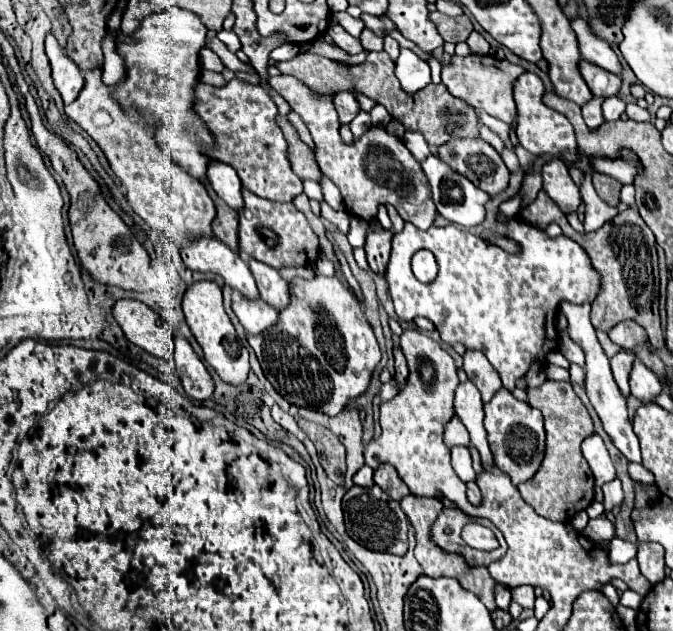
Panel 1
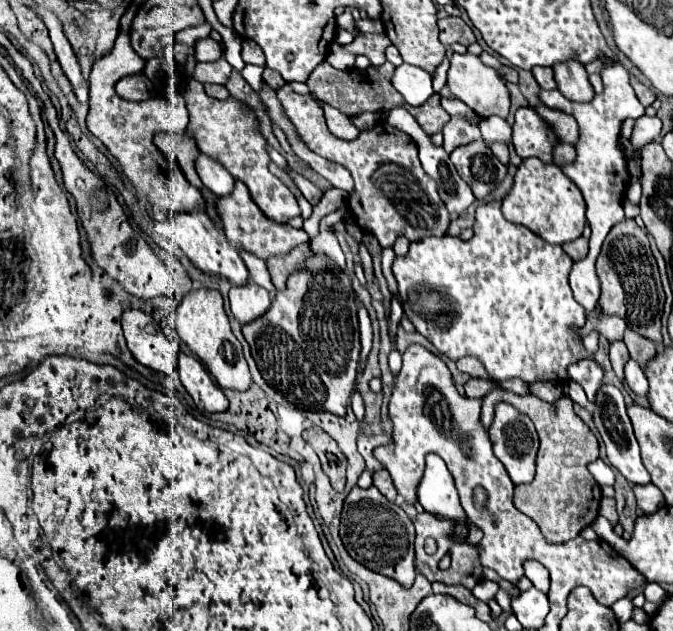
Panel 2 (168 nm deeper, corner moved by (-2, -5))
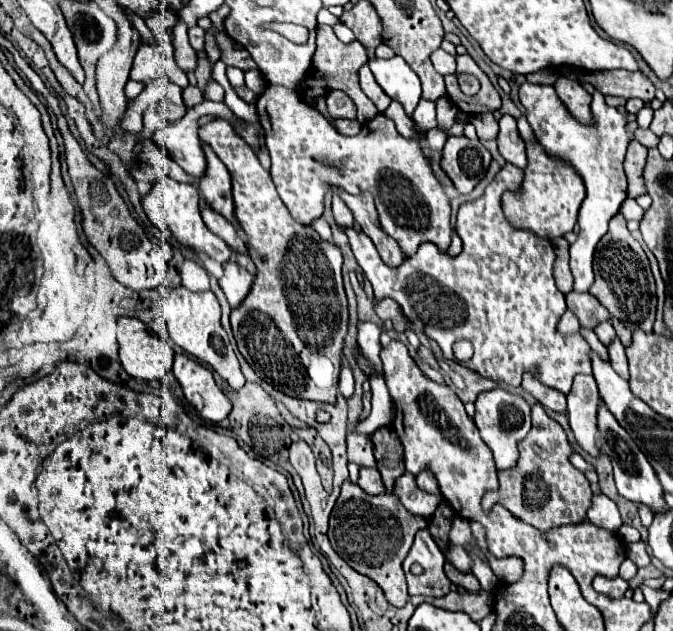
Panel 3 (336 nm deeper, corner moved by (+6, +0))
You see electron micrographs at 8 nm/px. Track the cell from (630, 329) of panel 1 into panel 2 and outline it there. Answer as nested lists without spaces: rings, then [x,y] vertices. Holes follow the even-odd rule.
[[[590,313],[588,319],[586,319],[586,325],[580,329],[580,337],[588,335],[590,331],[598,331],[610,343],[614,343],[614,341],[622,341],[626,327],[628,327],[626,321],[620,319],[620,317],[616,317],[616,315],[604,315],[602,313],[600,317],[596,317],[594,313]]]

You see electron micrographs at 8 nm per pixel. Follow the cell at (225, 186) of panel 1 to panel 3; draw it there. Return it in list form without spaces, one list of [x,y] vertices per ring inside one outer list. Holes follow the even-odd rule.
[[[206,100],[206,102],[198,104],[196,108],[188,110],[182,120],[178,120],[154,134],[154,140],[162,146],[162,150],[168,154],[168,158],[172,158],[180,168],[184,168],[184,172],[188,172],[190,176],[196,176],[196,178],[200,178],[206,168],[204,152],[202,152],[200,140],[198,140],[198,118],[202,118],[206,114],[224,118],[238,127],[242,127],[244,123],[224,104]]]

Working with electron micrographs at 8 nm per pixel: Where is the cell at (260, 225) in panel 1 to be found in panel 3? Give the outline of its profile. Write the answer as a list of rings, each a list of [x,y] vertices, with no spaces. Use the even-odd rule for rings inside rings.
[[[202,142],[202,150],[206,156],[206,172],[198,182],[200,194],[206,198],[206,202],[218,212],[222,214],[226,220],[230,220],[236,228],[236,218],[232,214],[232,184],[230,184],[230,176],[228,170],[224,168],[224,164],[220,162],[220,158],[212,152],[212,148],[208,144]]]

